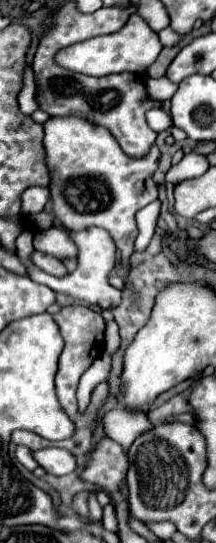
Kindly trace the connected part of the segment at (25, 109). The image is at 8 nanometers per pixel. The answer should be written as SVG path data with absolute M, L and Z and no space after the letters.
M26 67L24 87L22 87L22 93L20 93L18 101L20 101L20 111L24 115L32 115L38 109L38 103L36 103L36 85L34 85L34 75L32 75L30 67Z

